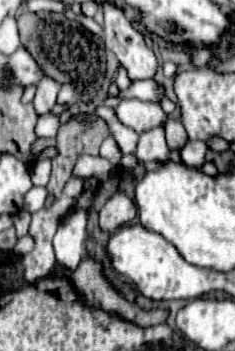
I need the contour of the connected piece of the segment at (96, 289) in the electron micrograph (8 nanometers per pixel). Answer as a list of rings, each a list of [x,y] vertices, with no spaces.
[[[87,254],[79,262],[79,266],[73,270],[71,278],[73,278],[73,284],[77,286],[77,290],[85,296],[87,304],[117,312],[119,316],[123,316],[139,326],[161,324],[169,316],[167,310],[163,310],[163,314],[147,314],[135,302],[129,302],[127,298],[123,298],[123,294],[119,294],[111,286],[111,282],[107,282],[107,278],[103,276],[103,266],[95,258],[89,258]]]

